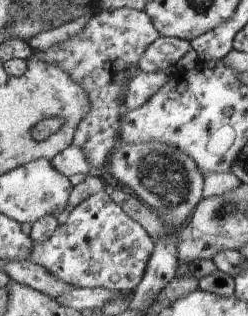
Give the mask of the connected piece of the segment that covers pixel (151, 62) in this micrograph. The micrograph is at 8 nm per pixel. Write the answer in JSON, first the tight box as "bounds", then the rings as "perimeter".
{"bounds":[139,36,192,73],"perimeter":[[[161,36],[145,51],[144,57],[140,61],[139,70],[147,73],[172,71],[173,67],[192,49],[190,41]]]}

